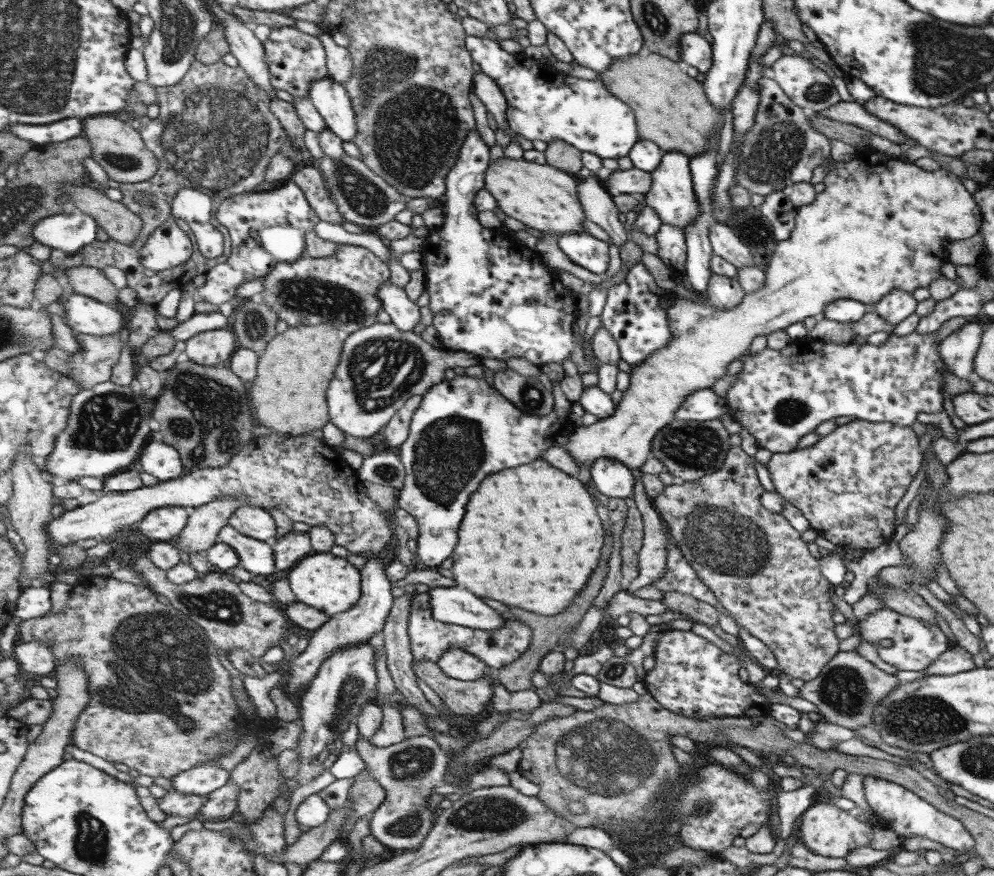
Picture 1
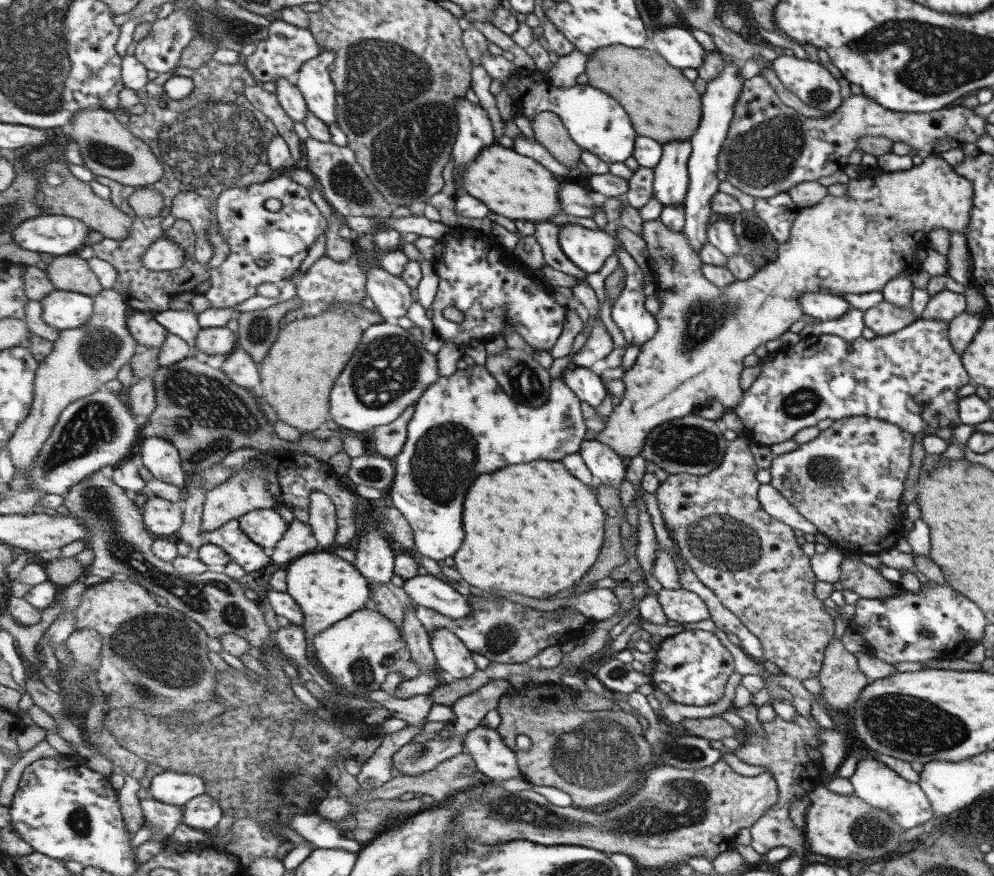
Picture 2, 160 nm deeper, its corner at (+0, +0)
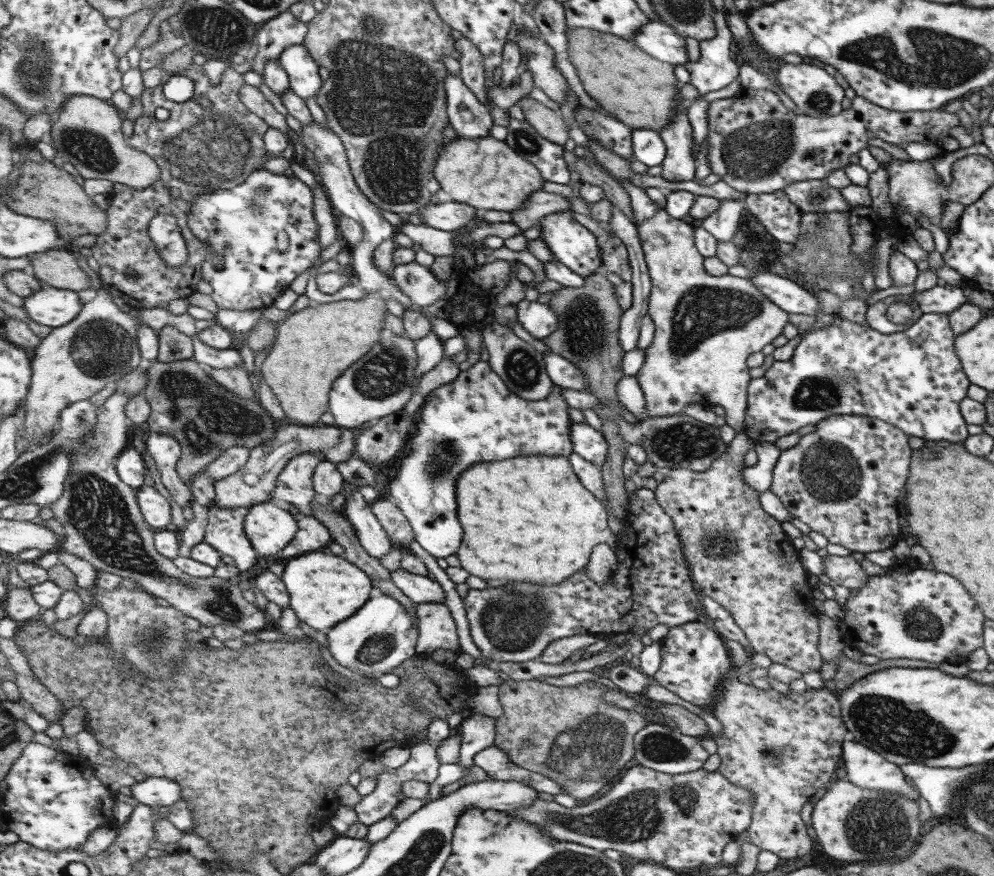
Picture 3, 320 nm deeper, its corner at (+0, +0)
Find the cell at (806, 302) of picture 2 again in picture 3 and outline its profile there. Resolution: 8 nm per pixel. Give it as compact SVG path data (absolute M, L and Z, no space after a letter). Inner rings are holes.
M759 270L749 283L781 310L791 314L808 314L817 317L817 297L813 293L805 291L799 284L787 278L781 277L769 271Z

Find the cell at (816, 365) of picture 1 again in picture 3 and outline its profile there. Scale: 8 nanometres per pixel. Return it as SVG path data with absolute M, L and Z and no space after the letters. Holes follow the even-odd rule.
M921 313L905 330L889 334L871 329L866 322L857 324L837 316L828 327L816 328L803 335L789 360L773 361L761 377L750 379L746 388L743 432L753 442L773 443L780 436L796 432L801 426L815 424L828 416L855 415L888 422L908 437L961 443L968 432L958 408L960 400L966 397L965 391L970 382L961 370L953 341L948 315Z

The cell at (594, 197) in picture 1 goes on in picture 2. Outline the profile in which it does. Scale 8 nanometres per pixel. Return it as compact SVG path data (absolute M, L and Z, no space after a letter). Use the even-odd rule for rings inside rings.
M573 180L563 183L556 192L561 212L578 218L592 218L596 206L587 195L590 191L586 186L576 185Z

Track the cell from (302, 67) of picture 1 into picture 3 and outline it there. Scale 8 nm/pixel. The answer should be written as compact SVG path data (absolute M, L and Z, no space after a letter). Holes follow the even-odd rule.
M284 12L258 30L258 52L251 70L264 74L267 61L279 61L286 48L304 44L308 37L308 24L297 20L291 13Z

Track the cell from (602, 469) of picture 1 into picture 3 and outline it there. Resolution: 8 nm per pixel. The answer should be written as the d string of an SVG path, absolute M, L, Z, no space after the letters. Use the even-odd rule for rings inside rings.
M574 422L571 426L572 452L601 466L605 460L607 443L603 435L587 423Z

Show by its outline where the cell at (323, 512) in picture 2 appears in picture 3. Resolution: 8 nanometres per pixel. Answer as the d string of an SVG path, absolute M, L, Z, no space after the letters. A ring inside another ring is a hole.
M323 461L314 472L314 487L317 491L315 502L324 509L330 508L333 496L344 490L344 476L333 462Z

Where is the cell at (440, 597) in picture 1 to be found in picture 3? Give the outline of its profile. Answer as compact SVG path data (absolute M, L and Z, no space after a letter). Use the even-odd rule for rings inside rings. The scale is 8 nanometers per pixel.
M399 567L392 573L392 581L414 603L446 603L446 592L432 576L421 576Z

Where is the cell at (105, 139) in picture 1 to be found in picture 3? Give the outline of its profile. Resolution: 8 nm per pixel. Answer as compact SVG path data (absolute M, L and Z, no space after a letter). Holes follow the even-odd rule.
M84 94L73 95L62 106L52 125L50 136L54 148L84 179L99 178L143 189L155 185L162 178L159 163L150 154L128 144L128 138L121 130L121 114L109 100Z

